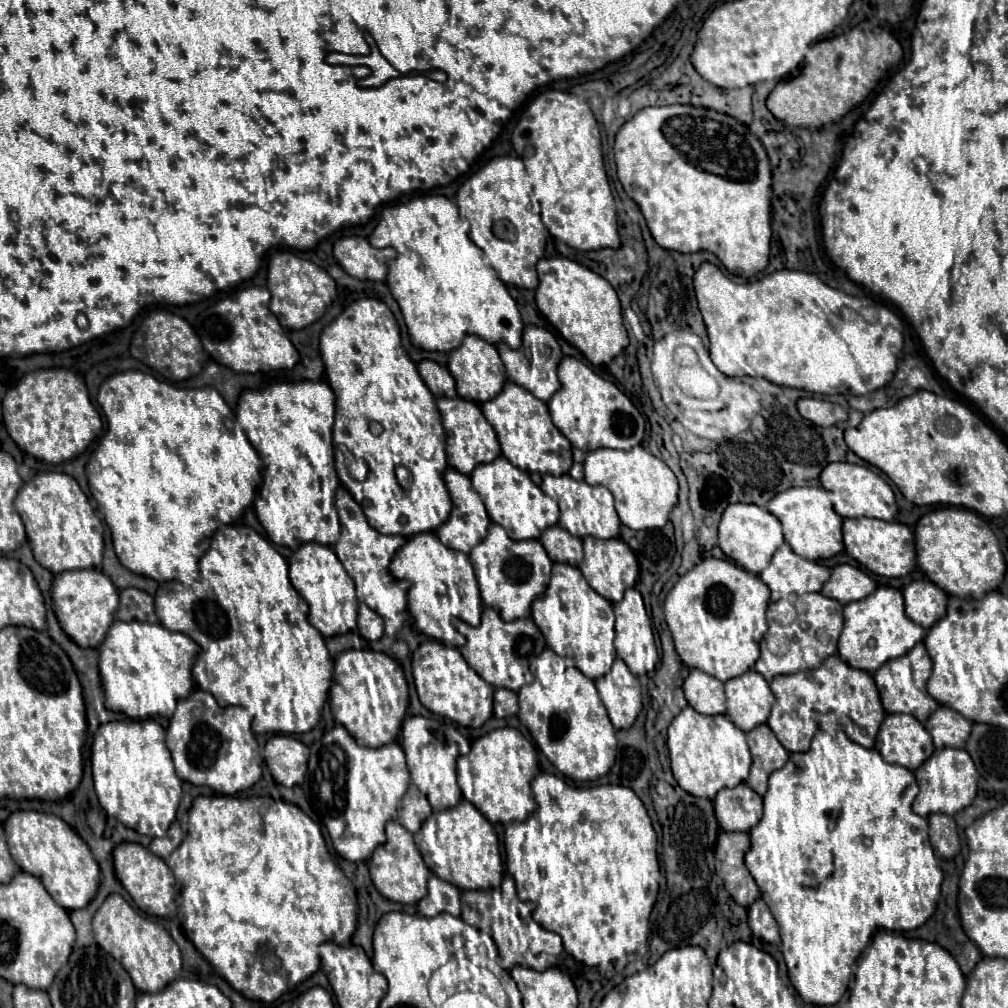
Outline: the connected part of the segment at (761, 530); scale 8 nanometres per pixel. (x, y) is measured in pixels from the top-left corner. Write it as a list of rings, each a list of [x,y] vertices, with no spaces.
[[[731,503],[727,511],[723,511],[719,523],[719,547],[725,555],[737,561],[743,569],[751,573],[761,573],[763,567],[771,561],[773,553],[785,543],[781,523],[775,515],[771,515],[765,507],[755,507],[753,503]]]

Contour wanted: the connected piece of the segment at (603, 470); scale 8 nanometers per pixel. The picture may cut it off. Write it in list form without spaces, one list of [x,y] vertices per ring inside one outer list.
[[[641,445],[631,451],[595,449],[585,459],[585,481],[589,485],[605,485],[615,497],[615,509],[619,519],[629,529],[659,529],[669,521],[669,513],[677,503],[679,483],[673,471]]]

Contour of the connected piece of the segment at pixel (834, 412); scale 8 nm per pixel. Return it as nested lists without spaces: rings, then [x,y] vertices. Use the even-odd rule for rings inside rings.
[[[811,397],[799,399],[797,409],[805,419],[809,419],[811,423],[815,423],[819,427],[831,427],[839,421],[849,419],[847,411],[841,405],[831,403],[831,401],[823,401],[823,399],[811,399]]]

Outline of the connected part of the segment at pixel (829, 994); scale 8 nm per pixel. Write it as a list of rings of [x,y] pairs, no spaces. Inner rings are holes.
[[[817,731],[809,751],[803,753],[791,753],[789,761],[779,769],[769,775],[769,787],[767,793],[763,795],[765,811],[761,821],[751,827],[751,847],[745,853],[745,865],[751,871],[753,879],[757,881],[761,889],[761,897],[765,899],[769,911],[775,915],[781,934],[781,953],[785,963],[789,967],[789,977],[791,985],[795,991],[801,995],[803,1001],[815,1003],[815,1005],[833,1005],[837,1003],[843,993],[849,987],[851,981],[851,967],[859,953],[865,949],[867,941],[871,939],[875,929],[891,929],[891,931],[911,931],[919,925],[923,925],[935,911],[939,893],[941,893],[941,881],[943,873],[941,867],[933,855],[929,837],[927,837],[927,819],[919,817],[913,813],[911,803],[915,795],[919,793],[915,775],[907,767],[899,767],[893,763],[887,763],[875,749],[865,749],[859,743],[851,741],[843,731],[837,733],[827,733],[827,731]]]

